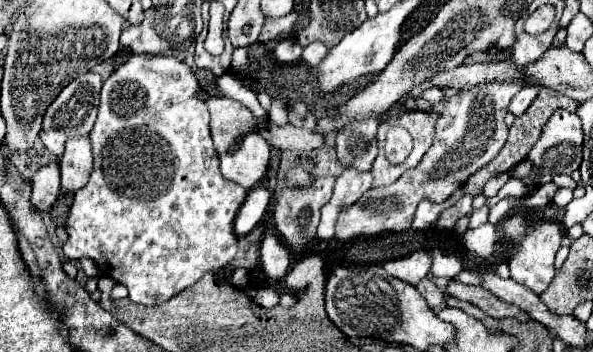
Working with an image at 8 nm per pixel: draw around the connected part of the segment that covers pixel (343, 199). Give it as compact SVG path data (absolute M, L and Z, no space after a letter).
M353 168L343 170L343 174L335 180L331 200L321 208L321 224L317 228L319 240L331 240L335 236L337 214L357 202L371 188L371 180L371 172L357 172Z

